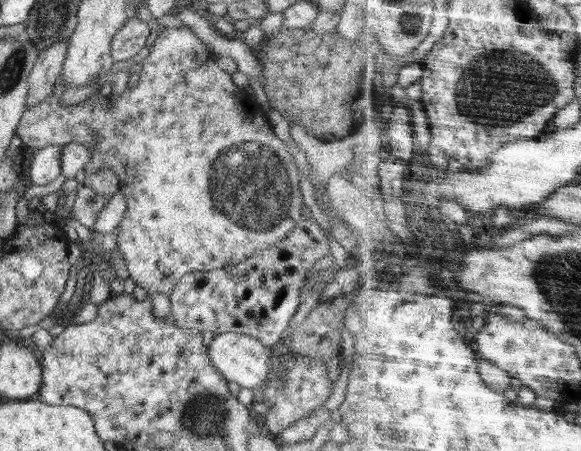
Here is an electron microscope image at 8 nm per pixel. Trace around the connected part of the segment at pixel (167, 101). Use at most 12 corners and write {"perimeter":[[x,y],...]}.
{"perimeter":[[189,27],[30,149],[119,177],[115,251],[171,294],[301,217],[294,155]]}

